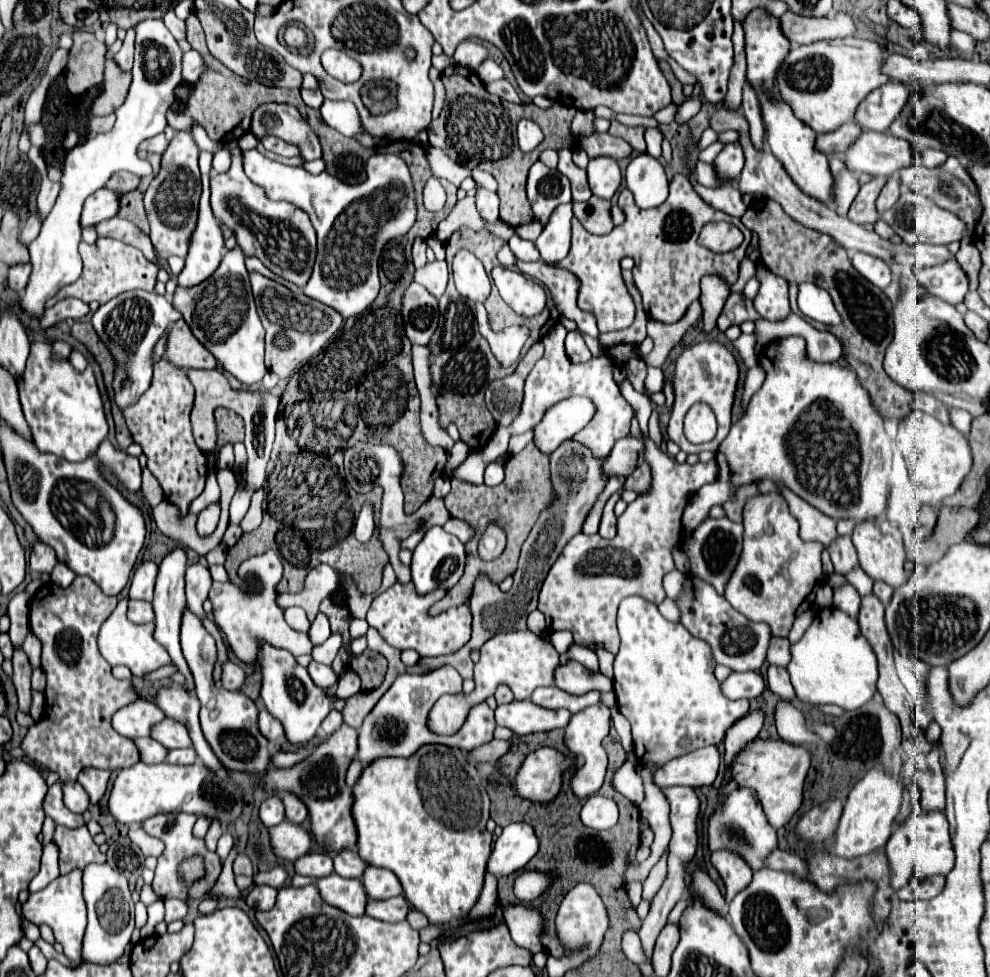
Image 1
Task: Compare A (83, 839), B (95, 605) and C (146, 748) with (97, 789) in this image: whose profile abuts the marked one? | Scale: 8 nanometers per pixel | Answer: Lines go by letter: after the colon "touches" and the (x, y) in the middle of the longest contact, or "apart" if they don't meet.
A: apart
B: touches (92, 767)
C: apart

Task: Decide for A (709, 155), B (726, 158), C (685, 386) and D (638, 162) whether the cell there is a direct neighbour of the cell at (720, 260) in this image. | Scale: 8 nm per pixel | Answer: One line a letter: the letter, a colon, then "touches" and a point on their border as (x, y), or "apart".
A: apart
B: apart
C: apart
D: touches (648, 208)

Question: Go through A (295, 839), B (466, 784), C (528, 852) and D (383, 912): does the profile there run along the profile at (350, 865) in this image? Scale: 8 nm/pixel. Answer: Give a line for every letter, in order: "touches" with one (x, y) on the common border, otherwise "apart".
A: apart
B: touches (361, 857)
C: apart
D: apart

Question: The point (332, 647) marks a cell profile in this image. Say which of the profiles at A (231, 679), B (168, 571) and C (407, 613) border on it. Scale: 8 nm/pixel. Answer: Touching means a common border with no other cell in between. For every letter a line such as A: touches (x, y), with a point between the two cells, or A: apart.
A: apart
B: apart
C: apart

